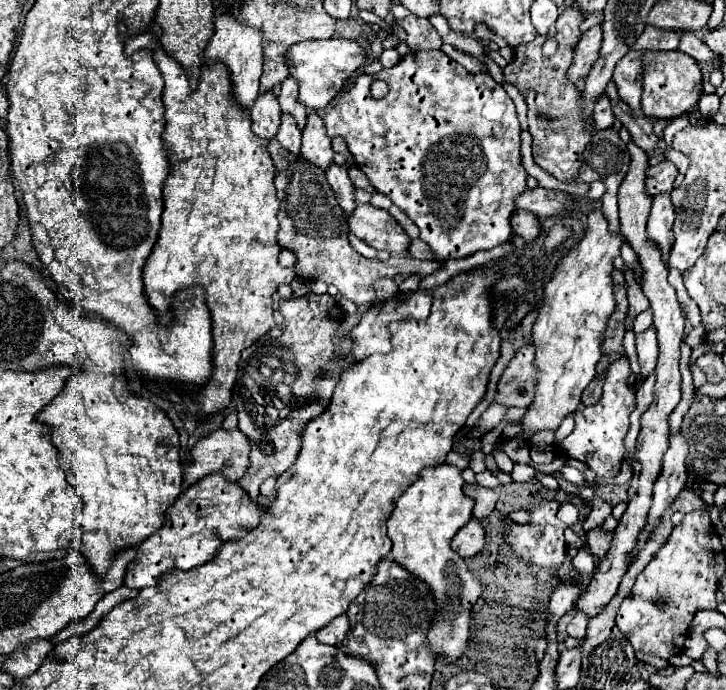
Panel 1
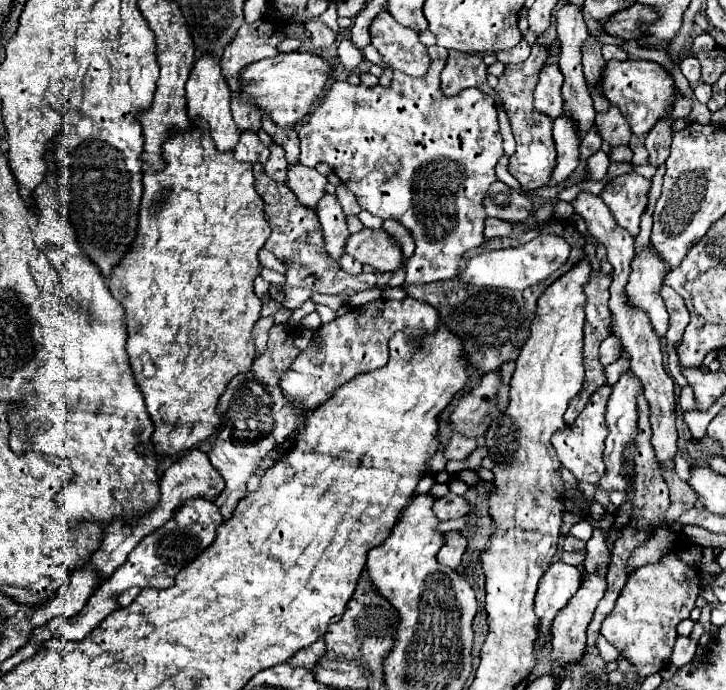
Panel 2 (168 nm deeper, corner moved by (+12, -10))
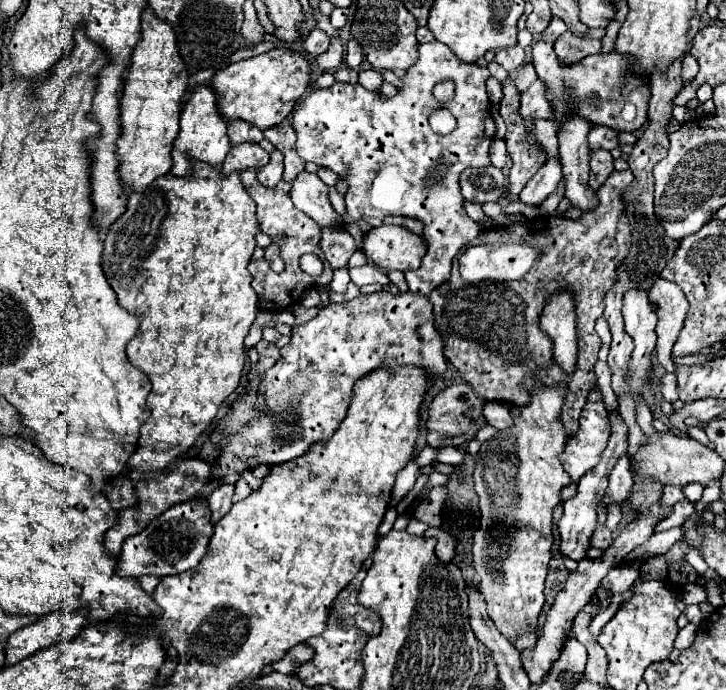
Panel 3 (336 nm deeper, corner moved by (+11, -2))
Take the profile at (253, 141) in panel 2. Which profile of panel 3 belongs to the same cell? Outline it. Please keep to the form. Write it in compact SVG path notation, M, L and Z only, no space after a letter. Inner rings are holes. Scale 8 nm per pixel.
M243 143L241 147L233 147L221 165L221 175L231 175L233 171L245 169L261 169L269 163L269 153L263 151L259 145Z

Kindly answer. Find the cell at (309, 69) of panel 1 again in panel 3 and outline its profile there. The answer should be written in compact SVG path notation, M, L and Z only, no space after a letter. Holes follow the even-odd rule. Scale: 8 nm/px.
M273 49L219 69L209 81L217 95L217 107L225 121L247 121L259 129L279 125L291 111L297 99L307 91L311 79L309 61L289 49Z

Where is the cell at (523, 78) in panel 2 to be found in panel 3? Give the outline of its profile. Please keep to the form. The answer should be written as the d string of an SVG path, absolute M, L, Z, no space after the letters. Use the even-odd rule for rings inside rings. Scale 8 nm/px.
M503 81L503 101L499 107L499 113L507 125L507 153L513 159L513 165L509 169L507 177L507 189L509 189L509 201L517 201L521 189L527 185L527 181L539 171L539 167L545 163L545 151L537 147L535 143L527 141L527 131L533 121L525 123L521 115L517 115L517 99L519 91L515 89L513 81Z

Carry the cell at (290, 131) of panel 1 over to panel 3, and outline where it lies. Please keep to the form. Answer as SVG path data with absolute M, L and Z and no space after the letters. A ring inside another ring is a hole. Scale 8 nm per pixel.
M279 151L271 153L271 161L257 173L257 179L265 187L275 187L283 179L283 155Z

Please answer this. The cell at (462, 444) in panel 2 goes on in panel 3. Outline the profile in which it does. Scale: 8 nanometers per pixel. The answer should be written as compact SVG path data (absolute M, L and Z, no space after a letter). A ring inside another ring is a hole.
M425 447L425 449L421 449L421 451L413 457L413 461L415 461L419 467L431 465L433 459L435 459L435 449L433 449L433 447Z

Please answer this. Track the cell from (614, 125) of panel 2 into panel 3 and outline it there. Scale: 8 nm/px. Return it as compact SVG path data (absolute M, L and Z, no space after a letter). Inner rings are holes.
M591 127L587 141L589 141L589 151L595 151L595 149L611 151L611 149L619 147L617 131L609 129L609 127Z

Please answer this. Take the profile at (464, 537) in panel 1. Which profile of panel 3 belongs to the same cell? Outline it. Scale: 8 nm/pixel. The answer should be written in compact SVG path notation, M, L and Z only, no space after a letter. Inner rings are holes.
M429 527L429 529L425 531L425 537L433 537L433 539L437 539L435 555L437 555L439 561L449 563L451 557L453 557L453 551L455 551L455 537L449 535L449 533L445 533L445 531L439 529L439 527Z

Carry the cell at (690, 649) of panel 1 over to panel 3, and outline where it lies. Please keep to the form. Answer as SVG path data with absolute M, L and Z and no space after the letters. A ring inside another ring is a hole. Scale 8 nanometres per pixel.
M689 623L687 627L683 627L683 629L679 631L677 639L675 639L675 647L677 647L679 651L687 649L687 647L693 643L693 639L695 639L695 631L697 631L697 625L693 625L693 623Z

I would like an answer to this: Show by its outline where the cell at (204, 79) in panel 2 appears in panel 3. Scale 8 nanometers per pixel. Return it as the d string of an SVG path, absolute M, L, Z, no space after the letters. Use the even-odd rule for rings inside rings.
M199 85L193 89L191 99L187 101L185 109L181 111L179 125L181 125L181 129L173 143L173 151L171 151L171 157L173 157L173 167L169 171L171 175L177 175L177 177L189 175L193 169L191 159L209 163L211 167L219 167L223 163L225 155L231 149L229 139L227 139L227 123L225 123L225 119L221 119L221 115L217 115L217 99L209 85Z

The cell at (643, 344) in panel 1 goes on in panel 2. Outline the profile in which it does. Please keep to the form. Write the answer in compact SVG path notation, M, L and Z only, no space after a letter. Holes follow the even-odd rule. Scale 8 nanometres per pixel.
M632 369L624 371L620 381L614 385L614 391L608 399L608 411L606 411L606 423L608 423L608 439L606 439L606 451L604 451L604 463L606 463L606 475L600 481L600 487L604 487L606 491L610 489L618 489L618 491L626 491L626 479L624 479L624 469L622 469L622 455L624 455L624 447L632 441L632 435L636 435L636 419L638 419L638 405L636 399L638 395L644 391L640 379L632 373Z

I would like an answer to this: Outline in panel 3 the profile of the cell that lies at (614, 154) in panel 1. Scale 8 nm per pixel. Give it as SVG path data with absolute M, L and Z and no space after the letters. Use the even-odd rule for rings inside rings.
M493 139L491 147L489 147L489 155L491 155L491 163L495 167L503 167L507 161L507 153L505 153L505 141L503 139Z

